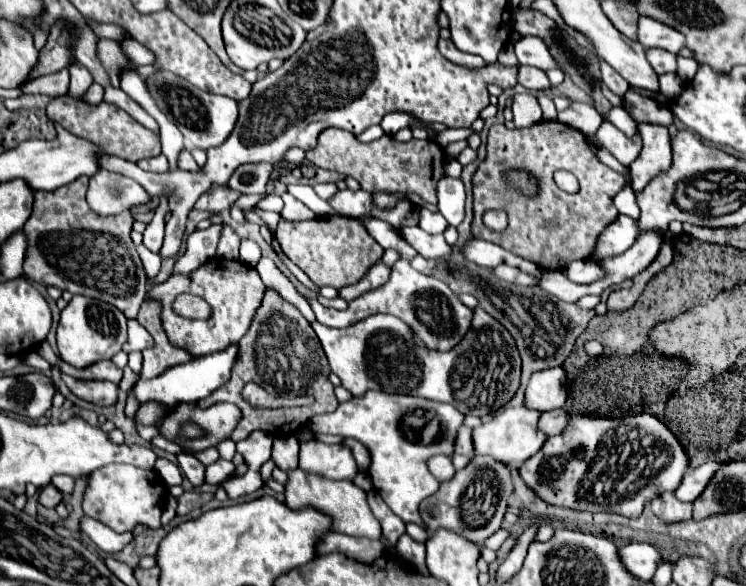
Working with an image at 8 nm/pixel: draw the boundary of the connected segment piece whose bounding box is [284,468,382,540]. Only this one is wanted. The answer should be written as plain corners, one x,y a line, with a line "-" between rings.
294,468
294,470
288,470
288,480
286,480
284,488
286,488
284,490
286,504
290,508
300,508
300,506
310,504
310,506
334,516
336,532
366,536
372,540
378,540
382,536
380,524
374,518
374,514
366,502
366,492
350,480
328,480
328,478
322,478
320,474
310,474
310,472
304,472
302,468

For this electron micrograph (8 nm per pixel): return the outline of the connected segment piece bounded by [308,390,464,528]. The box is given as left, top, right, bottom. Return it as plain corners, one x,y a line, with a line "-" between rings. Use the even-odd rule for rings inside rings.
370,390
360,398
342,402
330,414
318,414
310,420
312,432
342,434
360,440
372,454
370,476
374,490
404,522
414,522
424,528
418,506
426,496
438,490
438,480
426,470
426,460
436,454
454,454
458,428
464,414
446,402
434,402
416,396
400,396
-
380,416
380,420
376,420

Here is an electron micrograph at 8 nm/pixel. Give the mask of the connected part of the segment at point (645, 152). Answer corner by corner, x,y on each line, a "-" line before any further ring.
638,124
644,140
644,148
630,164
630,174
632,174
632,190
642,192
648,182
660,174
662,170
668,170
672,164
672,150
670,150
670,136
666,126
658,124

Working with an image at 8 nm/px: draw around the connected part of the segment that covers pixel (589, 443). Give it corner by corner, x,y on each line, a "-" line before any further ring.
640,412
624,418
574,416
562,434
548,438
542,450
524,462
520,476
542,500
550,504
588,512
616,512
626,518
638,518
648,500
680,486
688,466
690,458
674,432
656,416

